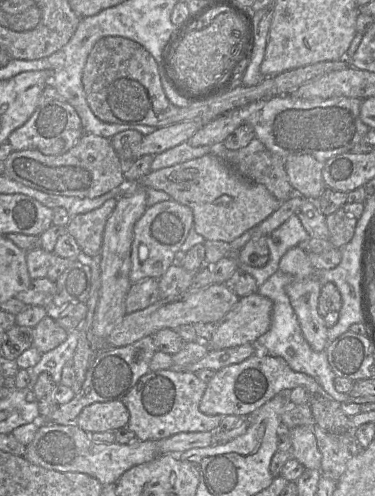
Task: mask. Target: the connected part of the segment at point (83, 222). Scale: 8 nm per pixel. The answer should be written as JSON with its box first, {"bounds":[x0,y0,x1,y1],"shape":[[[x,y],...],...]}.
{"bounds":[67,199,117,257],"shape":[[[109,199],[97,209],[70,218],[67,232],[76,240],[85,257],[100,257],[105,224],[116,203],[117,199]]]}

